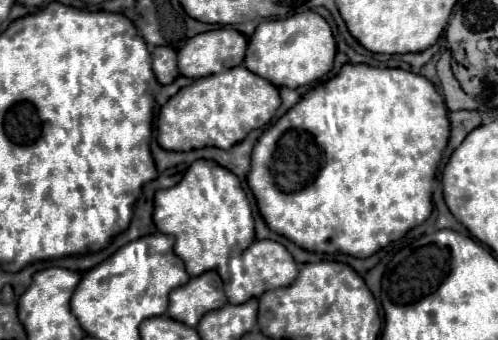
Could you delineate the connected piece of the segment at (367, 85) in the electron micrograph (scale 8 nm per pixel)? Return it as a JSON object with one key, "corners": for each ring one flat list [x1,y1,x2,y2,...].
{"corners":[[353,63,343,65,339,75,313,87,293,109,289,109,275,125,271,125,271,129,267,129,255,143,247,183,255,195,261,217,265,219,271,231,287,237,289,241,293,241,297,247,305,251,327,253,327,255,343,253,343,255,351,255,359,259,371,257,373,253,389,245,391,241,401,239,409,229,421,225,431,215,431,185,435,181,435,171,437,171,437,165,441,161,443,149,447,147,447,139,449,139,447,115,449,111,443,103,443,97,437,93,433,83,421,75,415,75,403,69,379,69,379,67,353,65]]}

